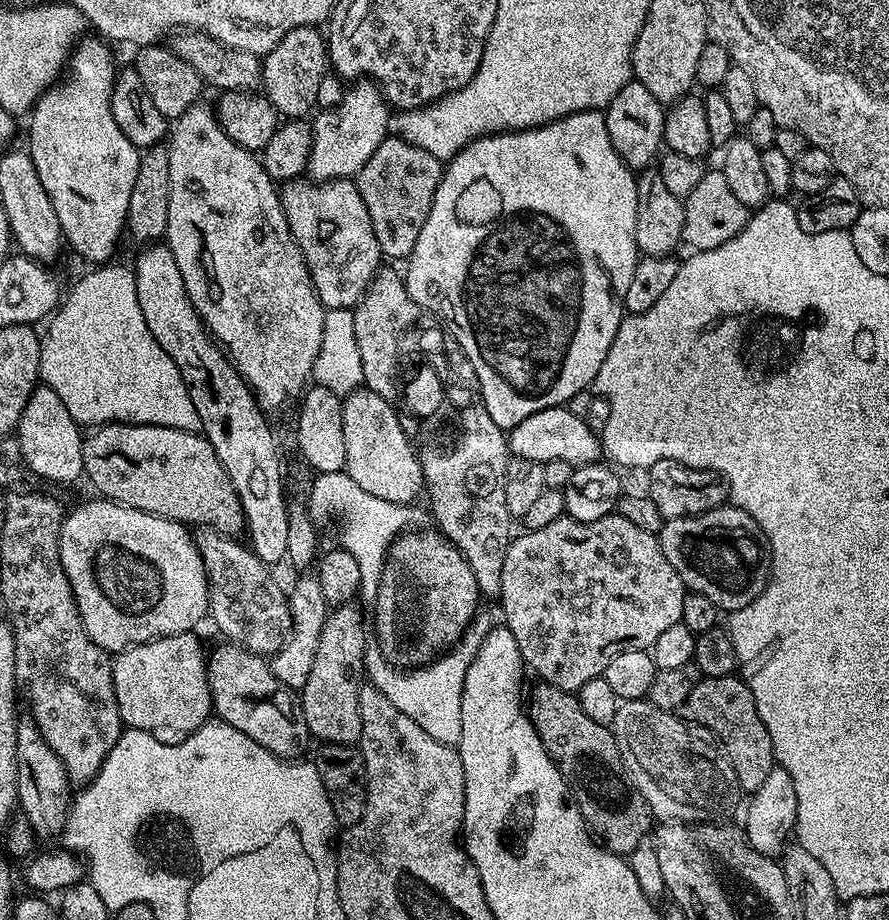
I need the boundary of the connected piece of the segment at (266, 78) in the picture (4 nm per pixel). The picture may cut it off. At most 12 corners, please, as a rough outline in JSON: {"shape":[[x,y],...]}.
{"shape":[[319,27],[290,30],[262,60],[262,92],[304,118],[329,67]]}

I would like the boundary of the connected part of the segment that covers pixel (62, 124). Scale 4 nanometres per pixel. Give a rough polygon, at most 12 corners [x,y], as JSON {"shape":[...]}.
{"shape":[[100,38],[32,107],[26,151],[67,247],[108,262],[142,155]]}

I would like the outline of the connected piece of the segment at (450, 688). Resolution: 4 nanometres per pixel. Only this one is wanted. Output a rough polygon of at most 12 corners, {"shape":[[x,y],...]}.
{"shape":[[489,627],[411,670],[365,651],[367,683],[434,742],[459,745],[466,670]]}

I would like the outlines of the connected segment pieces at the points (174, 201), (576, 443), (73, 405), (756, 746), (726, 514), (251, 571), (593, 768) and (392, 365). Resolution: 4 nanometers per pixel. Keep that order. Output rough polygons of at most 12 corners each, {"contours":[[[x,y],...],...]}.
{"contours":[[[204,102],[167,145],[166,243],[265,413],[326,309],[257,153]],[[566,406],[530,414],[507,437],[513,457],[595,464],[602,440]],[[135,271],[86,273],[43,383],[81,426],[200,428]],[[739,675],[701,678],[678,716],[715,737],[741,793],[776,764]],[[716,508],[716,576],[692,570],[692,516],[664,520],[666,562],[685,589],[731,614],[764,593],[772,553],[740,508]],[[197,527],[208,610],[229,644],[270,658],[285,589],[247,543]],[[540,682],[526,704],[585,825],[629,854],[654,817],[611,727]],[[381,267],[356,304],[363,387],[395,401],[400,335],[422,316],[403,275]]]}

